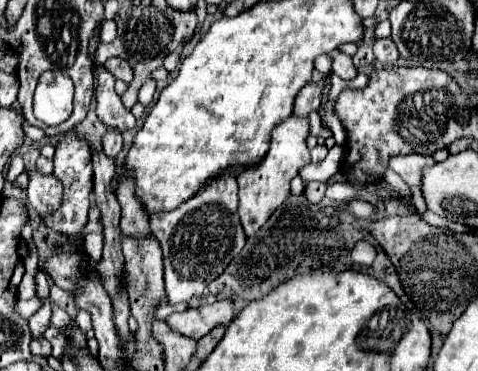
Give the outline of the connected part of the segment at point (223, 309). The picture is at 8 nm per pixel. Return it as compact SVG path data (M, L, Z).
M225 299L213 305L199 305L197 309L189 307L183 313L173 313L165 319L165 323L175 333L183 333L185 337L199 339L217 325L229 325L231 319L233 319L233 303Z

